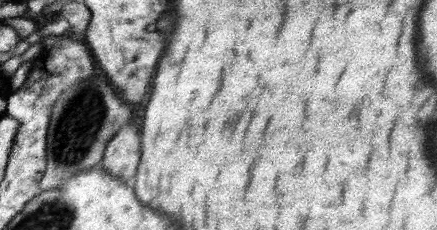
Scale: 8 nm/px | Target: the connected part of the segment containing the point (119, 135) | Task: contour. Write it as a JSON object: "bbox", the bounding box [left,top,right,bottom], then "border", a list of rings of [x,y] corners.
{"bbox":[98,121,142,180],"border":[[[131,121],[111,138],[98,165],[121,180],[129,180],[136,176],[137,166],[142,155],[141,149],[139,127],[137,127],[137,123]]]}

